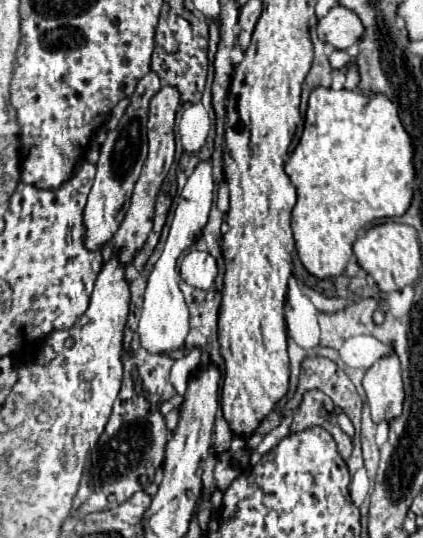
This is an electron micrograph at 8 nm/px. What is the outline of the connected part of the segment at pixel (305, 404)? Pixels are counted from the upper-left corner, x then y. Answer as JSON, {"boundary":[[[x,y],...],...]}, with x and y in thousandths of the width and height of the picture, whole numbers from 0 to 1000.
{"boundary":[[[721,729],[716,747],[707,751],[702,770],[693,777],[688,803],[712,803],[735,792],[764,792],[773,803],[783,803],[783,810],[797,822],[801,844],[820,855],[830,848],[835,825],[830,814],[801,796],[797,781],[787,781],[787,770],[792,770],[792,751],[787,743],[778,743],[778,736],[768,736],[764,729]]]}

